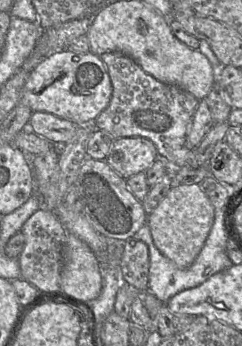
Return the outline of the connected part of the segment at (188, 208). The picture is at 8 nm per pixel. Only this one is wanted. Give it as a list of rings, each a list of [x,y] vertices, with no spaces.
[[[199,184],[173,185],[147,217],[155,247],[179,269],[186,269],[194,262],[213,221],[214,207]]]

